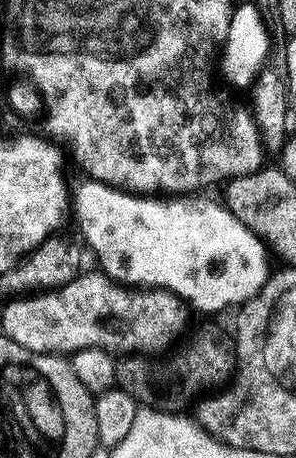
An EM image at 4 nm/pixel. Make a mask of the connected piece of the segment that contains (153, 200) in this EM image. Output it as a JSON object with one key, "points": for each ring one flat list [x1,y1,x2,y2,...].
{"points":[[121,190,120,194,114,195,114,211,106,211,106,207,102,207,102,215,98,215,98,211,90,211,90,215,86,215,90,223,86,223,82,239,94,250,99,265,106,267,105,274,119,284,147,283,150,286,147,288,165,289,175,296,198,295,203,287,206,290,206,307,210,311,249,304,259,294,258,290,267,286,272,274,266,243,221,202,190,198,194,197,155,197,150,193,137,195]]}

